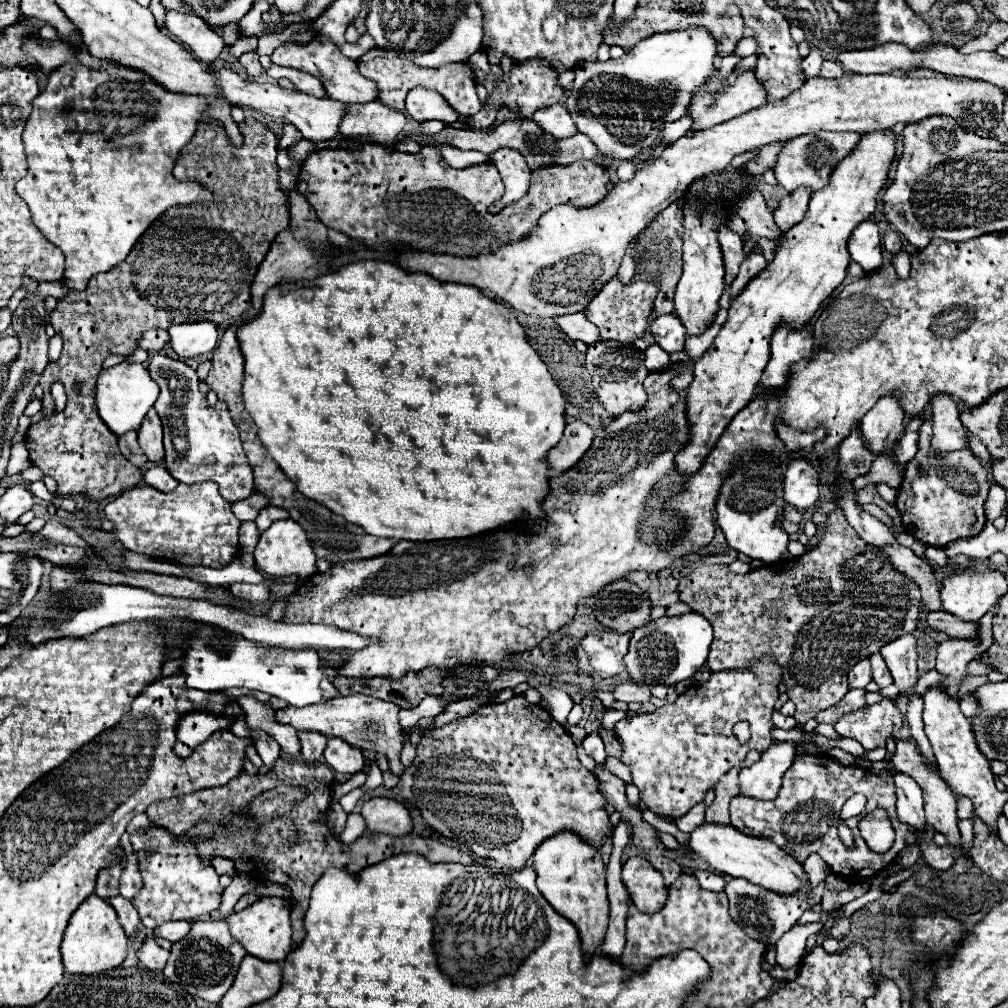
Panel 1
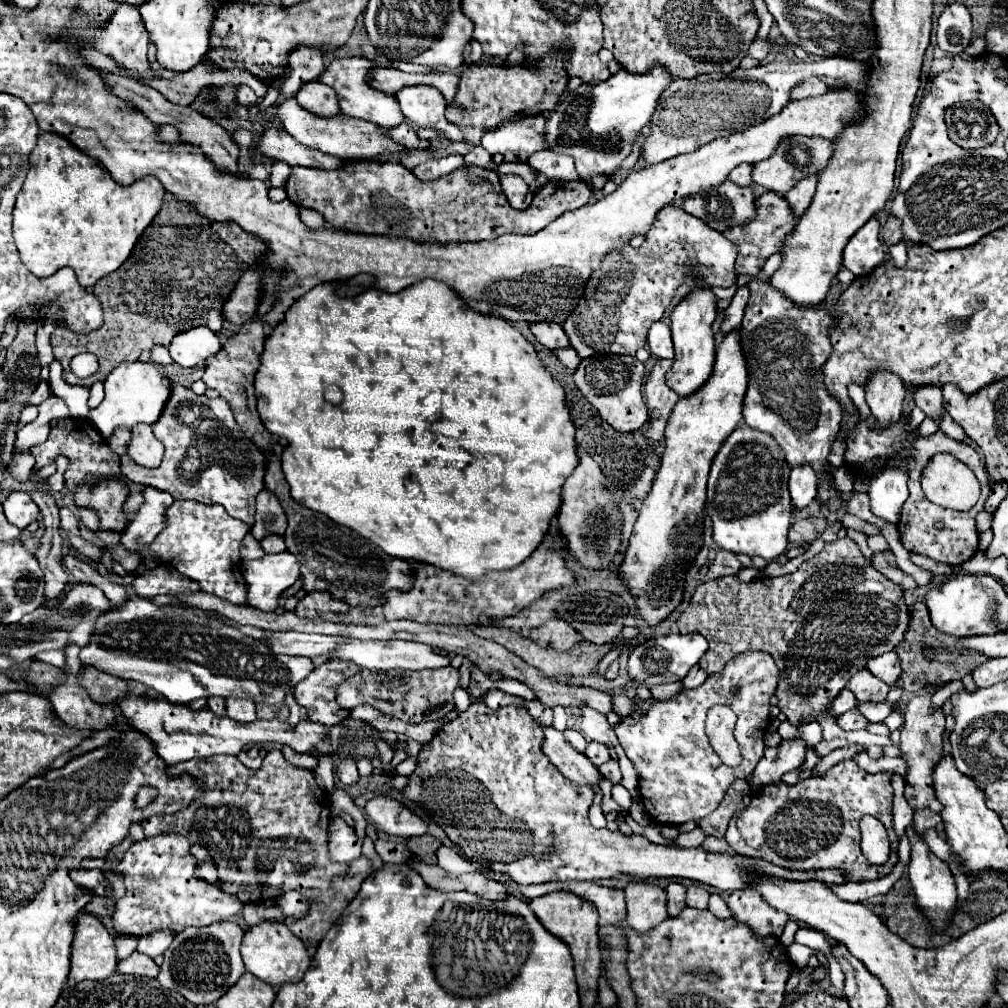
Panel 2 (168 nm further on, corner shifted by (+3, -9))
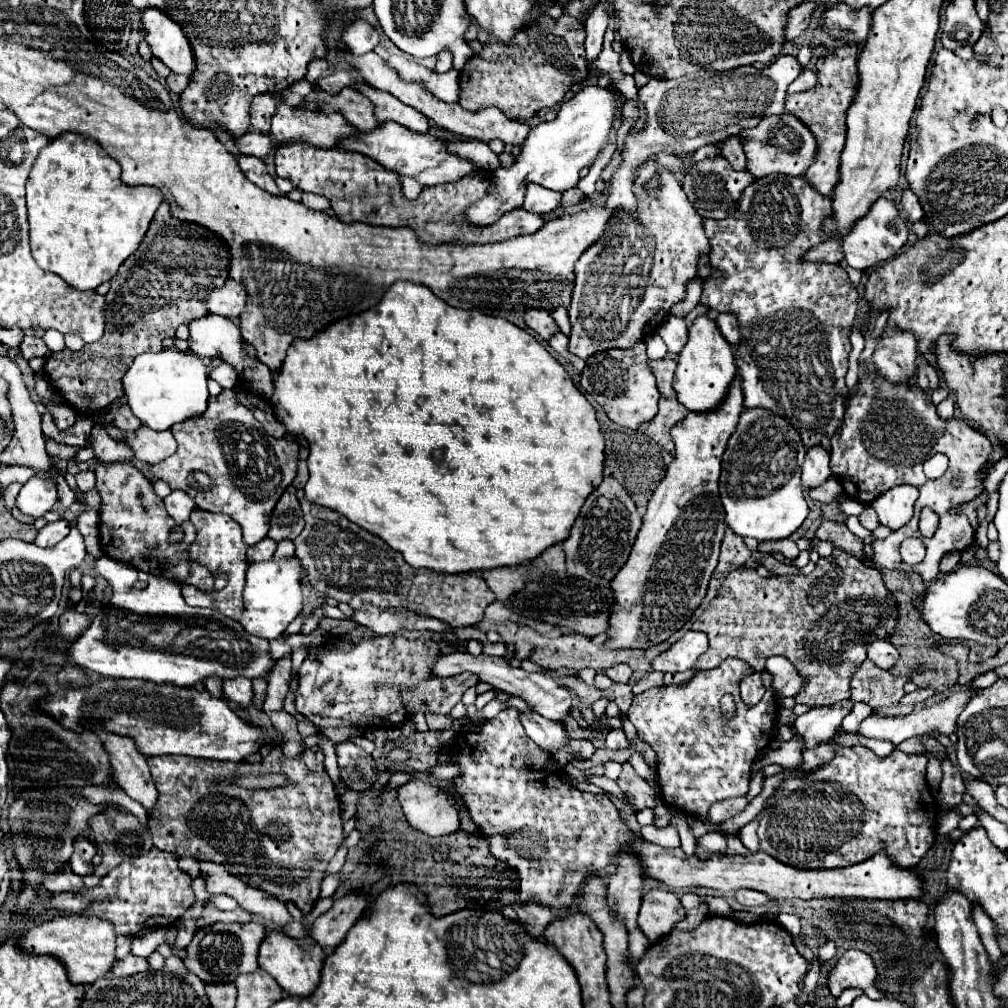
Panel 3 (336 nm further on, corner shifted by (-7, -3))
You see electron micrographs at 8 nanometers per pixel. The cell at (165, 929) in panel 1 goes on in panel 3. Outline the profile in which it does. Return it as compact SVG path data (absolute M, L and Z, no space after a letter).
M160 927L160 929L150 929L150 931L144 931L142 935L132 937L132 955L148 957L150 953L154 953L156 947L164 943L164 933L166 929Z

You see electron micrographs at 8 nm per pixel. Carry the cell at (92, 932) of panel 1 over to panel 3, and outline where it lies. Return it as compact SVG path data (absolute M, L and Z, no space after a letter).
M56 915L50 921L40 921L34 927L28 927L18 937L18 947L28 955L50 955L58 959L66 971L68 979L74 985L92 985L96 979L110 973L112 963L116 961L114 949L116 949L116 933L110 921L102 921L96 917L64 917Z

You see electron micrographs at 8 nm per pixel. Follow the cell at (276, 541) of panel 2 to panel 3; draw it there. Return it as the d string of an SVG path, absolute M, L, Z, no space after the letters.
M282 541L278 543L278 549L274 553L274 559L292 559L294 555L294 543L292 541Z

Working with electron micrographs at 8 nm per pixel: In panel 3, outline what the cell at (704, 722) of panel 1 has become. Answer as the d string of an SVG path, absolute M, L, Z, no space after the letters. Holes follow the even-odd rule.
M726 659L712 671L698 671L688 683L654 687L636 695L628 719L638 735L658 753L658 783L668 805L694 817L706 817L712 803L742 797L748 793L750 767L758 753L774 739L774 691L772 675L762 671L766 687L764 699L756 707L746 707L738 695L740 681L754 669L740 659ZM732 695L736 715L728 721L720 717L720 699Z

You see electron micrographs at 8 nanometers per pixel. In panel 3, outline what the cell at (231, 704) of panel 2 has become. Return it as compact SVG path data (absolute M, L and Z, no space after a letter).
M227 679L223 680L222 689L227 699L242 705L242 707L248 707L250 699L252 699L252 683L250 679Z

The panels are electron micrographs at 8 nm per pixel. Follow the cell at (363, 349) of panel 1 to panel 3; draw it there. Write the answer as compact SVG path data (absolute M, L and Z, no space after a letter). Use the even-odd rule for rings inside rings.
M410 281L394 283L374 309L342 319L308 341L296 339L288 347L282 369L274 375L274 395L270 403L276 419L284 423L290 433L300 433L310 443L310 479L304 487L306 499L334 509L362 529L378 535L394 547L394 551L400 551L410 567L418 569L458 575L532 561L544 549L570 537L570 527L574 525L584 499L604 477L604 435L596 421L596 411L576 389L566 369L528 331L480 311L454 309L434 297L428 287ZM434 449L444 451L442 463L434 461Z

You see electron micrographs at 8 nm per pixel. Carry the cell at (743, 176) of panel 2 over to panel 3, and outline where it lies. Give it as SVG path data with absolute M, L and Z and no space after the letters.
M732 135L730 139L724 139L722 143L718 143L718 151L722 157L726 157L730 161L730 165L734 169L746 169L746 157L744 157L738 137Z

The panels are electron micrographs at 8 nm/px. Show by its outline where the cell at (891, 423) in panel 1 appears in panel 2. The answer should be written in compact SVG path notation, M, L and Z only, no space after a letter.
M872 373L866 383L866 403L880 427L888 427L902 417L906 389L892 373Z

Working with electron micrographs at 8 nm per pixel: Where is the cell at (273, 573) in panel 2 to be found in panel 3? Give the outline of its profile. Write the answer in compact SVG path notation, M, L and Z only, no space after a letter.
M270 559L252 563L248 567L246 587L244 587L244 611L240 623L242 627L246 627L246 631L250 631L250 635L258 635L268 641L276 639L300 615L302 611L300 573L302 565L298 563L298 559L282 559L282 561Z

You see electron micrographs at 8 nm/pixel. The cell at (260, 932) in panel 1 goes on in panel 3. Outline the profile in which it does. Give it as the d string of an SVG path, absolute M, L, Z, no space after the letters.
M272 931L266 935L266 939L260 945L260 969L270 973L278 985L288 993L288 995L298 995L298 997L308 997L314 993L314 989L320 983L320 969L326 959L326 953L320 949L306 949L308 939L292 939L284 933Z

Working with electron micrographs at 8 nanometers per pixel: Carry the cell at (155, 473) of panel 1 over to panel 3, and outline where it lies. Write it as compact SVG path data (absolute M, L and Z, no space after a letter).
M172 491L166 499L164 499L166 511L170 511L170 517L180 525L184 521L190 519L190 513L196 509L194 499L190 499L184 491Z

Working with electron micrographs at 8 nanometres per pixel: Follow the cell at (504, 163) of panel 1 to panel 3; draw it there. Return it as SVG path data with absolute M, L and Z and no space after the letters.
M530 183L526 187L526 199L524 199L524 209L536 215L548 215L560 207L560 193L544 189L540 185Z

